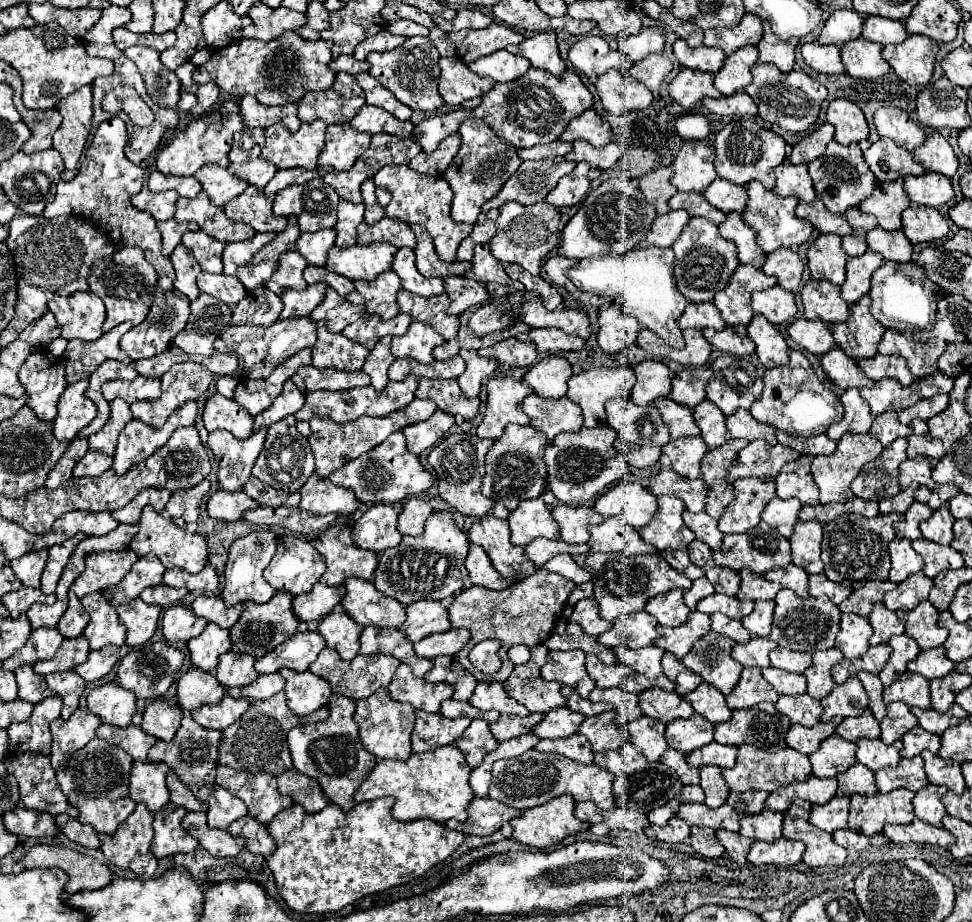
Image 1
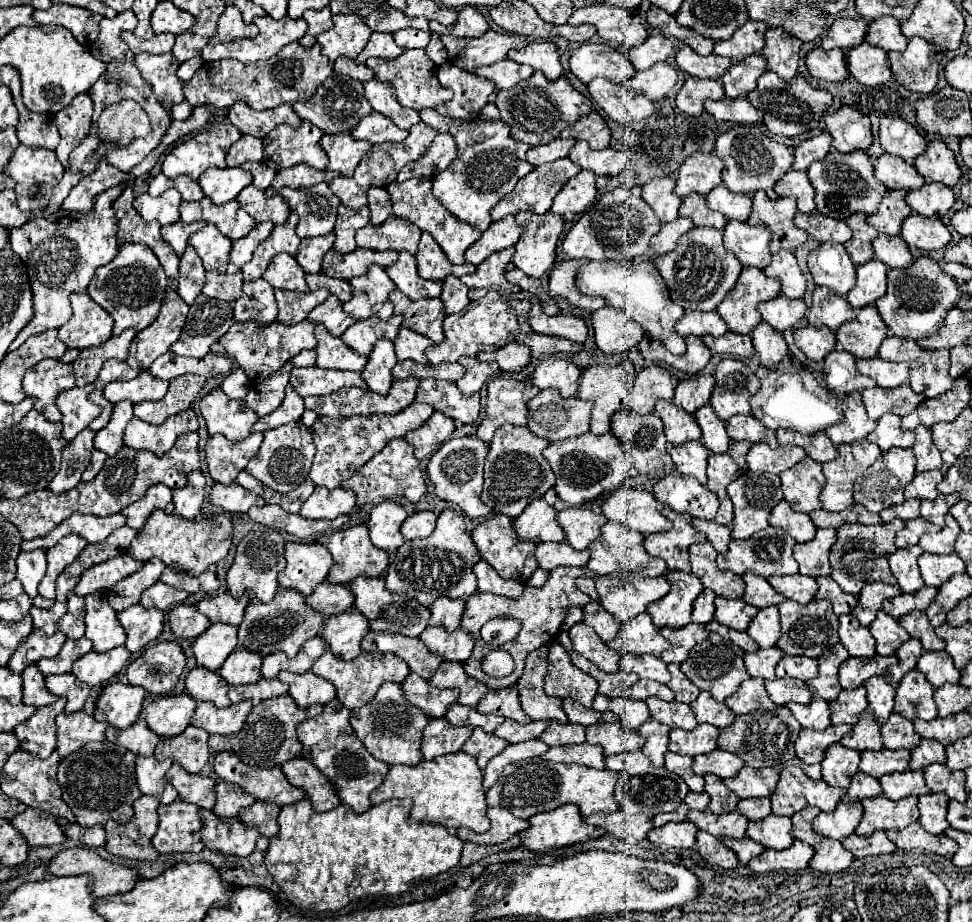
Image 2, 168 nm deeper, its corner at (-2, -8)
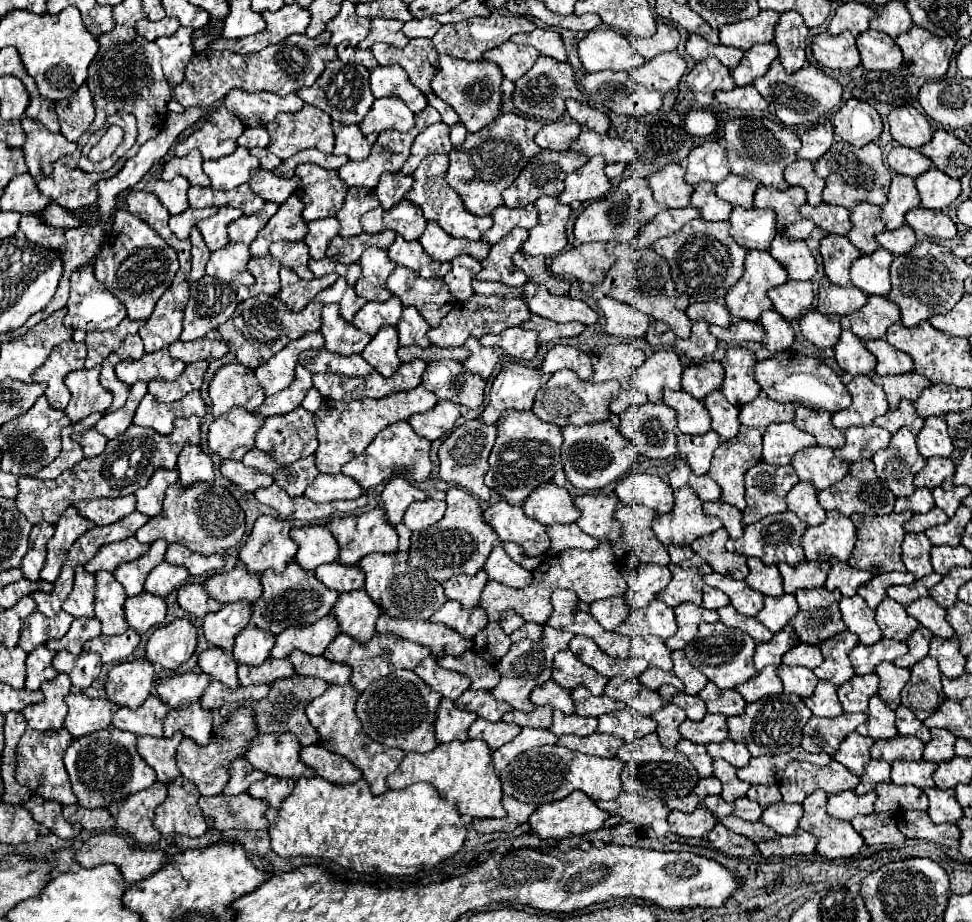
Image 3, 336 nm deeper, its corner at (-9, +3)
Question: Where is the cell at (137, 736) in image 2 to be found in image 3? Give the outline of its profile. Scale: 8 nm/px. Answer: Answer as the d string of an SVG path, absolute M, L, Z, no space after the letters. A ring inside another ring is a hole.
M148 697L144 701L144 705L138 707L136 711L120 707L112 715L112 725L122 731L130 731L134 735L162 737L162 723L164 723L168 711L170 709L164 707L164 703L160 703L160 699Z

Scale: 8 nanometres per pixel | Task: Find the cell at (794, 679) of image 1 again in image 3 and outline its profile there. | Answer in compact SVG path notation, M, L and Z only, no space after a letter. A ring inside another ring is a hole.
M780 665L776 669L776 673L780 675L782 683L784 683L784 693L794 693L798 697L810 697L816 689L818 677L806 669L806 667L788 667L788 665Z

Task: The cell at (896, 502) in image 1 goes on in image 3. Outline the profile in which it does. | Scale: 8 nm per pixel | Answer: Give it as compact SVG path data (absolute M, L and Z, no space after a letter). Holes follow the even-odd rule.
M916 489L910 497L904 499L896 499L896 513L902 511L912 511L912 513L928 513L934 507L934 499L930 489Z

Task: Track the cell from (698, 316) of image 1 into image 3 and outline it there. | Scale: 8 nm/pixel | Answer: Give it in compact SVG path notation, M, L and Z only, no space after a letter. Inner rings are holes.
M708 301L708 303L692 303L686 309L686 315L690 321L698 321L704 319L706 323L712 325L720 325L720 327L728 327L732 323L730 313L726 309L726 305L722 301Z

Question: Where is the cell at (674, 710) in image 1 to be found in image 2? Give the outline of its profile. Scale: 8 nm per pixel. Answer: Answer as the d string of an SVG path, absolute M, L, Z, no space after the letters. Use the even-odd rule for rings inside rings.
M647 698L645 704L651 710L651 718L667 724L669 728L681 728L681 730L693 730L697 726L697 718L691 712L687 704L681 702L663 702L661 698Z

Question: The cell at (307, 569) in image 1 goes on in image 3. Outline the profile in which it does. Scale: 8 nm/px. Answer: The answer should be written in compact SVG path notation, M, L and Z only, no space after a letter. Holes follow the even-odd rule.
M324 525L294 527L290 537L298 543L296 563L304 571L314 571L318 565L334 563L338 559L338 543Z

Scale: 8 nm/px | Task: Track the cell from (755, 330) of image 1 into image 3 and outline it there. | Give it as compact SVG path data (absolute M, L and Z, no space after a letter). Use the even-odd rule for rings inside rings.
M764 311L760 317L764 327L764 343L772 355L786 351L794 343L794 329L778 311Z

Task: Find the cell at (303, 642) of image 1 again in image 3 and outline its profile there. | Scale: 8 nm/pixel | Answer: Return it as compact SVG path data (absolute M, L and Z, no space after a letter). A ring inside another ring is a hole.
M324 617L320 623L312 623L312 627L296 627L282 631L276 637L276 645L272 647L272 659L284 659L294 649L308 655L322 655L328 643L338 635L338 623L334 617Z

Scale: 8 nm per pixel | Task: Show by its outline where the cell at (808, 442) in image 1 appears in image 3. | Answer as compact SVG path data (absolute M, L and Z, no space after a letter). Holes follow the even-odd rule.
M794 405L794 425L816 437L820 447L840 449L844 447L844 433L832 425L832 415L828 411L812 411L808 407Z

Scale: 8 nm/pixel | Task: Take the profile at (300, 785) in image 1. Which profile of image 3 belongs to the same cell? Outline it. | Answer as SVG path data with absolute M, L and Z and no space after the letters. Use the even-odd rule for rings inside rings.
M308 745L302 747L300 751L300 761L314 769L318 777L330 781L330 783L338 783L338 785L352 785L356 783L362 773L344 757L320 747L320 745Z

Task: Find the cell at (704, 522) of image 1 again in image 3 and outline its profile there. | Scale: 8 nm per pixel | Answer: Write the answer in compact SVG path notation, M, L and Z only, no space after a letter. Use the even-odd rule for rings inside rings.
M716 501L712 509L716 509L716 511L710 511L710 515L716 515L722 521L724 529L730 533L730 539L740 539L742 529L744 529L744 525L742 525L742 513L736 507L726 505L722 501Z

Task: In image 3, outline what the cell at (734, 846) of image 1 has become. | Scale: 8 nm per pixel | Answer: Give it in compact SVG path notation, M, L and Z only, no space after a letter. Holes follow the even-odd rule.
M730 815L730 817L724 817L720 823L726 829L730 829L732 833L738 833L738 835L748 837L752 843L762 843L762 841L768 841L768 839L774 839L776 837L776 831L772 831L770 827L766 827L760 821L750 823L750 821L742 821L742 819Z

